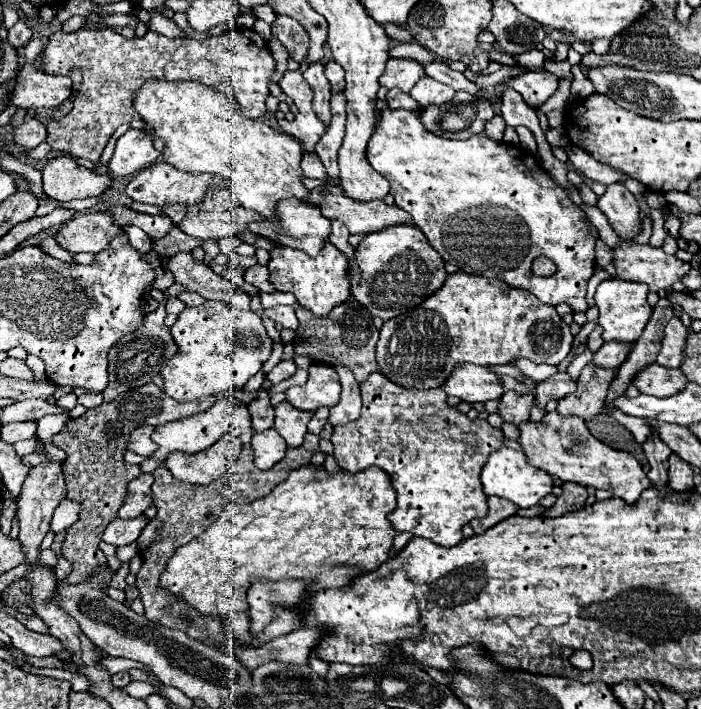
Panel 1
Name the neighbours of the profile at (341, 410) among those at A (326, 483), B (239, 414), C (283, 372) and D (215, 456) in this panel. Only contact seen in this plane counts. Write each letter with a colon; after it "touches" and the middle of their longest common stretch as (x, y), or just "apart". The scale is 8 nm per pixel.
A: apart
B: apart
C: apart
D: apart

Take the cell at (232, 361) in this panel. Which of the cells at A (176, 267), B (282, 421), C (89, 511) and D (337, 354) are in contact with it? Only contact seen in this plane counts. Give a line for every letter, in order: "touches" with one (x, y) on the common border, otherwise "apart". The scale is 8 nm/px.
A: touches (229, 305)
B: apart
C: touches (189, 401)
D: apart

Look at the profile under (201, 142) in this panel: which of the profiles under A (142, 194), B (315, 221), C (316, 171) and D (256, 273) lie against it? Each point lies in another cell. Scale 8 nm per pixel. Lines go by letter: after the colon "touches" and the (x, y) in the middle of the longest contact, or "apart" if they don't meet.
A: touches (184, 170)
B: touches (277, 211)
C: touches (301, 165)
D: apart

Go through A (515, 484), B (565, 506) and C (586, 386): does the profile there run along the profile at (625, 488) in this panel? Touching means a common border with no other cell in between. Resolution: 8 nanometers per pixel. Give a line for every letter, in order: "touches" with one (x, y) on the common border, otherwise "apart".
A: touches (535, 466)
B: touches (576, 482)
C: touches (571, 414)

